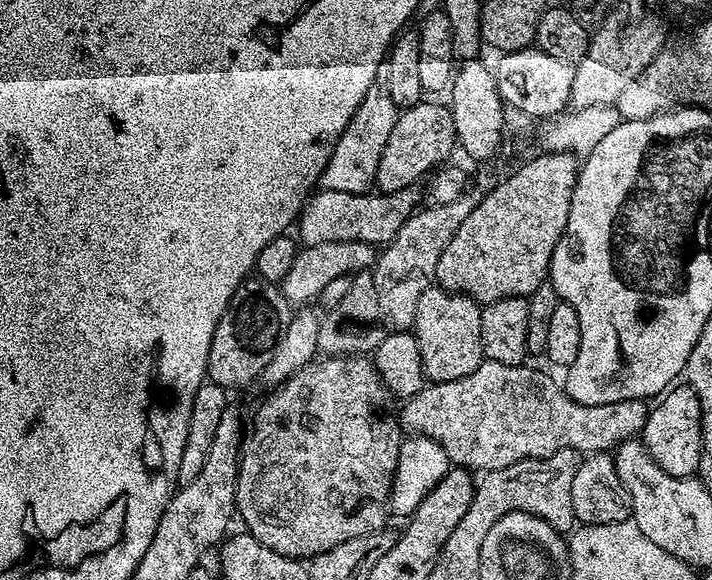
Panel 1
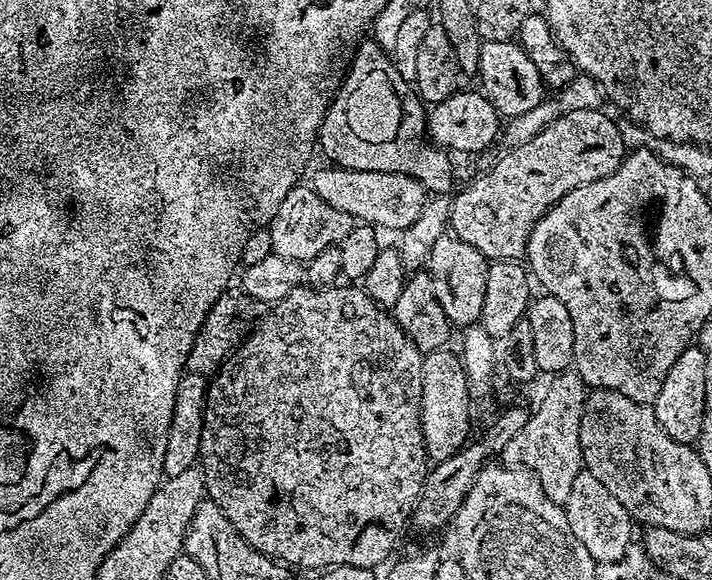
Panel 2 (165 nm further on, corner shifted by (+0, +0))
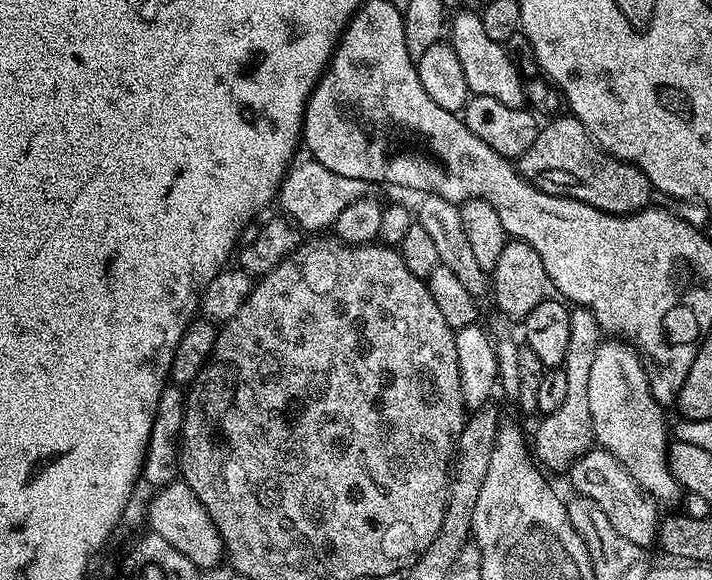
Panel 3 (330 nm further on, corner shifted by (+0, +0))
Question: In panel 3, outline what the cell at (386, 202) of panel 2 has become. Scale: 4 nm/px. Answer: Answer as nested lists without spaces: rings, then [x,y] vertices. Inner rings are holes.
[[[308,158],[305,161],[305,164],[298,165],[296,169],[293,167],[285,175],[280,184],[278,205],[280,204],[281,210],[285,212],[281,213],[295,224],[297,229],[316,234],[321,230],[331,229],[332,223],[338,218],[338,214],[342,214],[342,210],[346,210],[346,206],[365,199],[366,184],[358,178],[346,178],[346,174],[334,174],[334,170],[322,166],[317,160]]]

